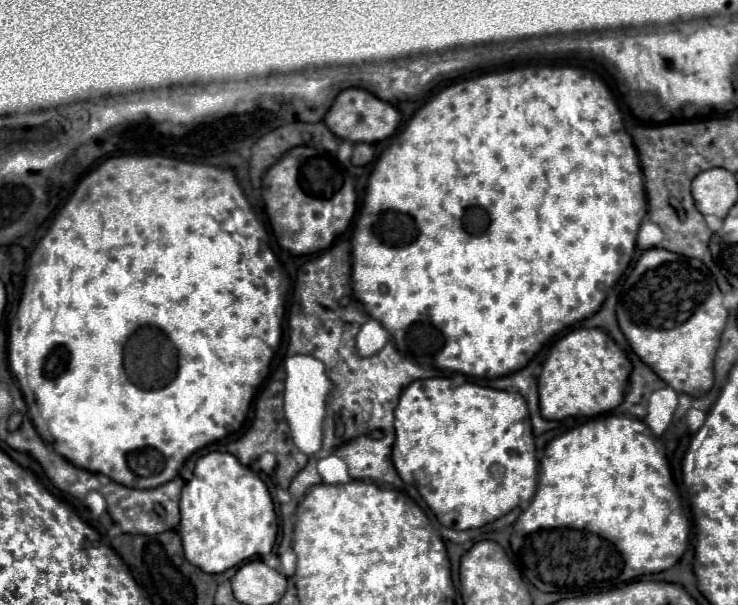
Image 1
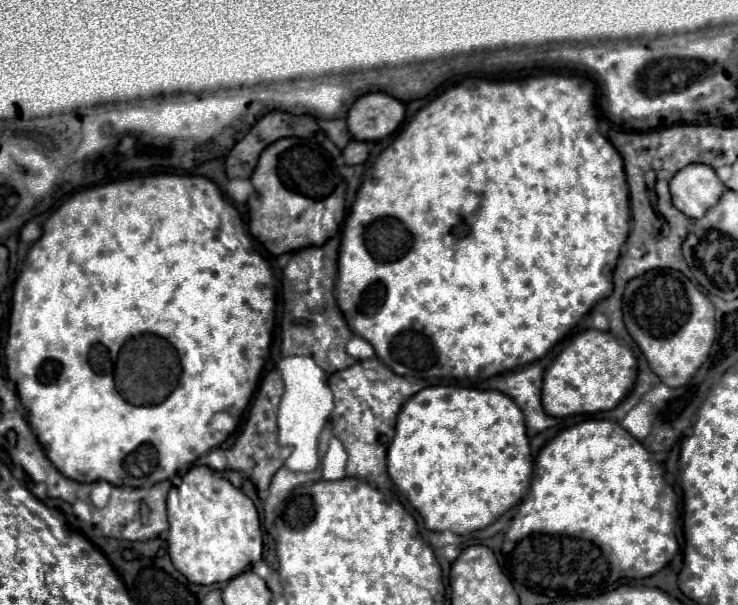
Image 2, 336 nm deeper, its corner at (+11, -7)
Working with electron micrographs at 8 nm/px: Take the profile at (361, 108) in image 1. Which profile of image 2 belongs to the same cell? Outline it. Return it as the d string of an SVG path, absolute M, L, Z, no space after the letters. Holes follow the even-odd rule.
M374 92L360 96L346 116L346 126L356 140L382 140L390 136L404 118L404 104L388 94ZM384 114L384 122L382 122Z

